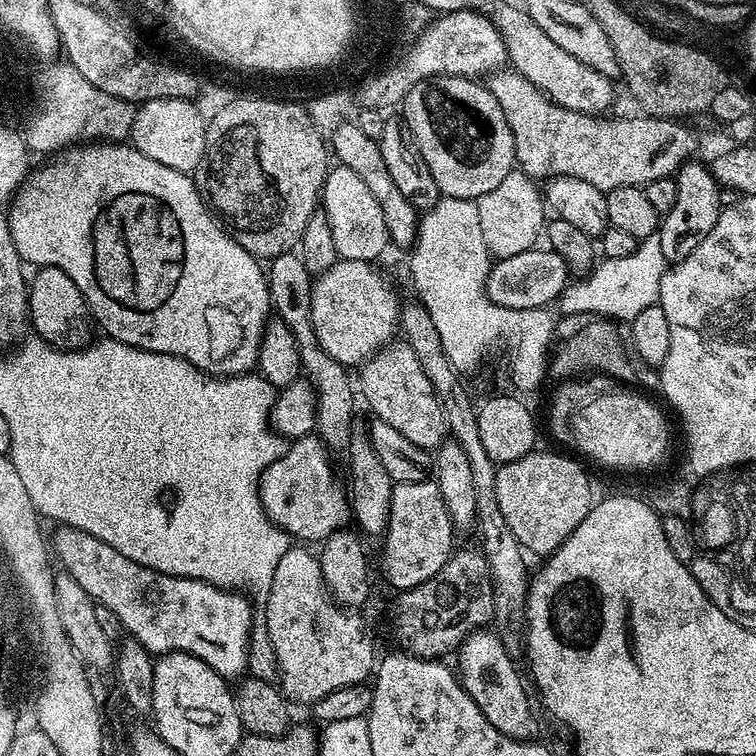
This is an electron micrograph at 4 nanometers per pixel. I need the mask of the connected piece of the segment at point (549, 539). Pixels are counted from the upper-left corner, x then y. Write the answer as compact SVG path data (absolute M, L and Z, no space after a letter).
M533 450L514 462L499 465L495 493L506 526L520 547L539 558L547 558L560 549L570 534L574 534L592 508L594 497L592 484L578 461L556 452L540 451Z

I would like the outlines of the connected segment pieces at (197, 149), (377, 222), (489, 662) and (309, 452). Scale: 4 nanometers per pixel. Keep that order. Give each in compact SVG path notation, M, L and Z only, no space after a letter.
M158 98L154 101L141 103L135 109L132 122L131 147L146 154L146 158L154 158L154 162L162 162L162 166L170 166L179 172L195 173L206 146L206 116L203 116L194 105L196 104L191 99L180 98Z
M342 163L328 169L322 193L322 211L330 222L330 231L334 233L334 246L339 259L376 262L390 248L386 222L382 222L382 206L378 206L366 182L362 182L354 170Z
M473 630L462 641L458 649L460 656L460 668L458 667L458 679L464 689L474 698L478 710L486 714L486 722L495 726L515 740L532 742L537 739L536 731L540 724L536 721L536 712L528 701L528 692L524 689L524 680L512 661L513 653L501 640L495 631Z
M319 435L303 436L291 441L281 456L260 475L260 501L264 507L264 513L276 527L287 532L289 537L296 539L297 536L300 539L297 541L323 542L327 536L341 531L347 525L344 523L349 523L350 496L342 480L336 477L336 468L332 465L332 459L334 459L333 453Z

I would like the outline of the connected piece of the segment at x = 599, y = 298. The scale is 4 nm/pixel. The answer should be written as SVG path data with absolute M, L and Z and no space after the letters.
M659 235L639 241L634 254L626 258L604 258L575 284L569 283L558 299L561 313L592 311L600 318L631 322L646 306L660 299L660 283L666 271Z

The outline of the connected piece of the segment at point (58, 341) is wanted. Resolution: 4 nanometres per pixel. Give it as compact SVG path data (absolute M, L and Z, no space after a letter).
M37 267L33 272L36 273L33 276L31 273L28 285L28 319L31 331L56 348L87 348L94 339L94 321L82 290L74 286L74 278L57 268Z

